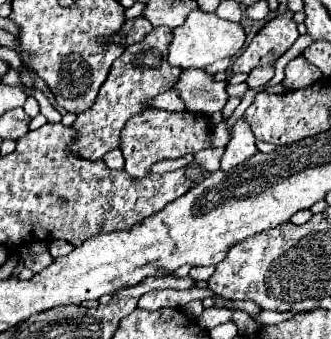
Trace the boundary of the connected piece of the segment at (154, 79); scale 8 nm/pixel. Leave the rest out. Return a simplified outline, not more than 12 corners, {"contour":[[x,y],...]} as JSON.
{"contour":[[169,31],[113,61],[95,105],[73,121],[71,155],[97,161],[121,127],[169,91]]}

